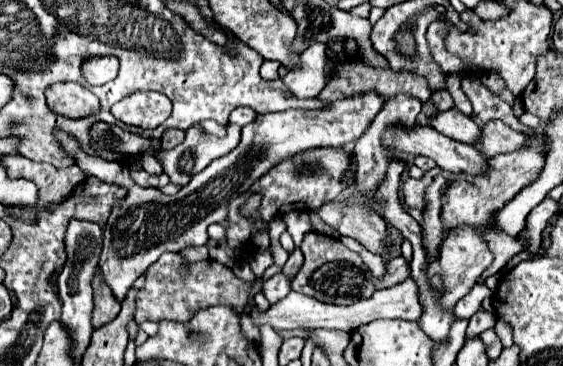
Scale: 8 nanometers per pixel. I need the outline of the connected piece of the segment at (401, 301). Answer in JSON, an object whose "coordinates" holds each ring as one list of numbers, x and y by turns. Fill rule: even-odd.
{"coordinates":[[410,278,410,280,404,280,396,286,390,286,390,288,382,288,382,290,376,290,374,296,366,298,366,300,358,300,354,302,352,306,338,306,338,304,326,304,326,302,320,302,312,296,306,296,306,294,300,294,300,292,290,292,286,298,282,298,280,302,272,304,268,310,258,310,258,306,254,304,250,308,250,312,244,312,244,310,236,310,238,318,242,316,248,316,256,326,262,326,262,324,268,324,272,326,274,330,294,330,294,328,334,328,334,330,344,330,344,332,352,332,354,328,362,326,362,324,368,324,372,320,378,320,378,318,404,318,404,320,420,320,422,316,422,304,420,304,420,298,418,298,418,284]]}

